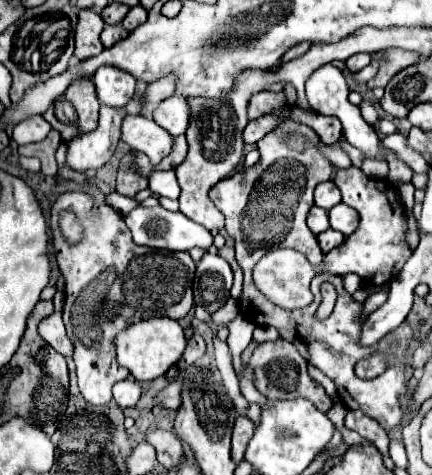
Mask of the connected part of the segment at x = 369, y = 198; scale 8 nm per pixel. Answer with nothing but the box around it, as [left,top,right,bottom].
[321,166,411,286]

